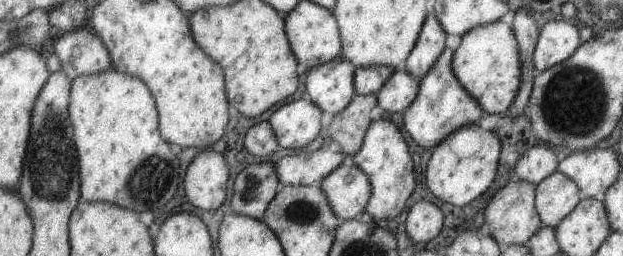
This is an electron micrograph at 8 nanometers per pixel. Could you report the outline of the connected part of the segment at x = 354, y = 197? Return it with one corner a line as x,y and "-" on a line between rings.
344,162
321,181
330,209
338,219
349,220
364,211
370,195
370,184
366,174
356,164

